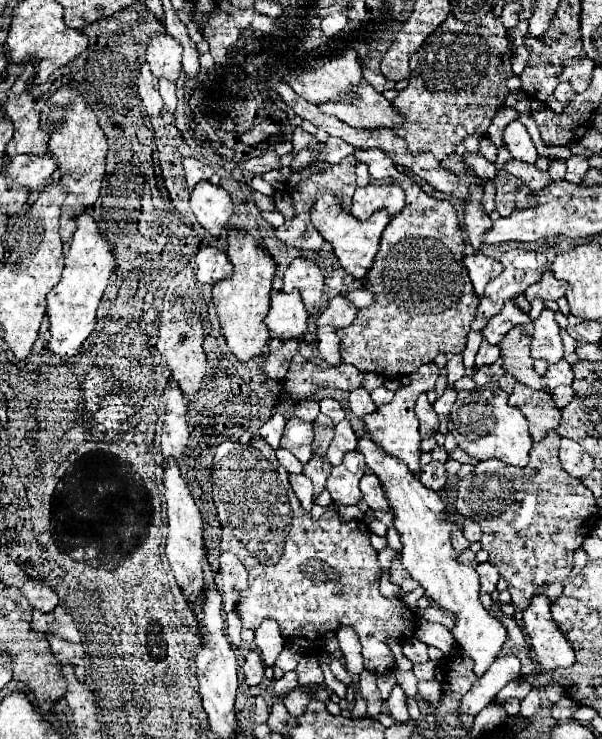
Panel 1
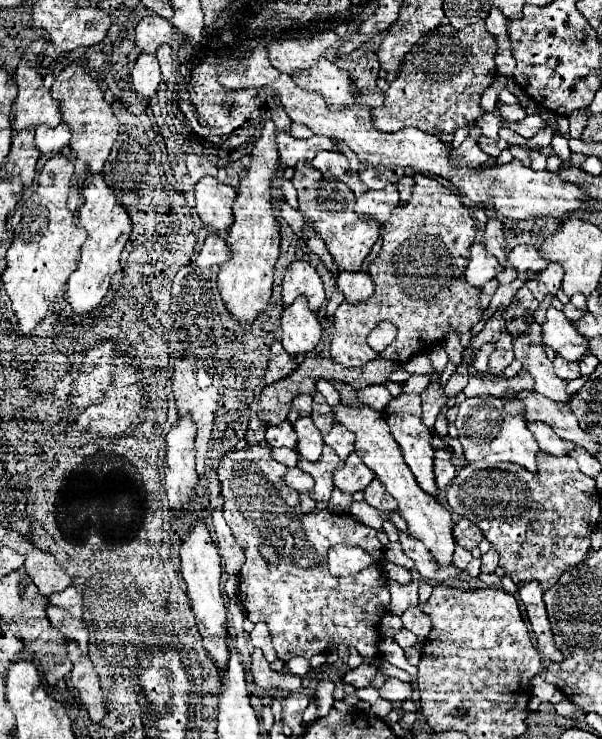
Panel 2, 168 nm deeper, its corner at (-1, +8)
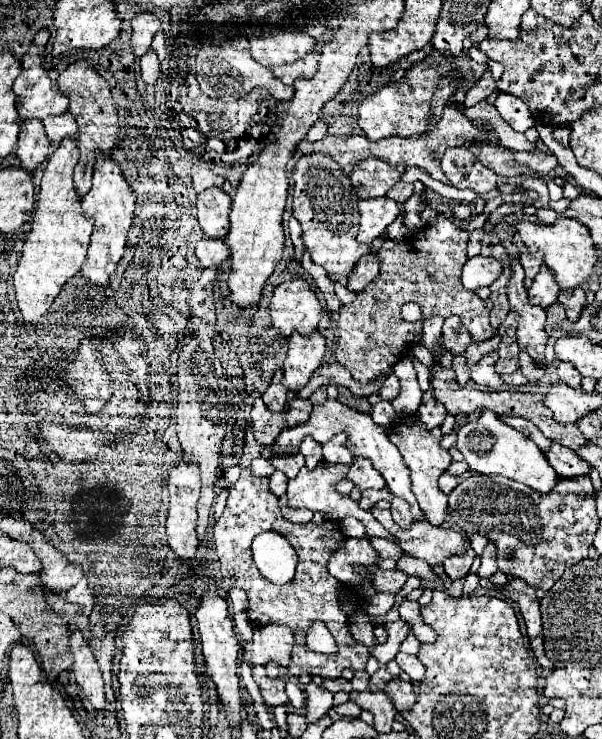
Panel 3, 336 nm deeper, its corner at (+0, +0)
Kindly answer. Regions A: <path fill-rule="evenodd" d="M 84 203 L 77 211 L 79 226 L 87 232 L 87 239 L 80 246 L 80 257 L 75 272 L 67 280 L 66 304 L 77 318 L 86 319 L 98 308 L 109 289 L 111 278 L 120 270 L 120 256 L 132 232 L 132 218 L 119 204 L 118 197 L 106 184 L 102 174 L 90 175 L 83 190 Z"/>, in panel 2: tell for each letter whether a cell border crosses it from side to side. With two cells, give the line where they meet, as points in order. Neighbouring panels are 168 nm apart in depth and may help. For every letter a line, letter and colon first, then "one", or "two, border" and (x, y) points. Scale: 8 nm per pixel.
A: one

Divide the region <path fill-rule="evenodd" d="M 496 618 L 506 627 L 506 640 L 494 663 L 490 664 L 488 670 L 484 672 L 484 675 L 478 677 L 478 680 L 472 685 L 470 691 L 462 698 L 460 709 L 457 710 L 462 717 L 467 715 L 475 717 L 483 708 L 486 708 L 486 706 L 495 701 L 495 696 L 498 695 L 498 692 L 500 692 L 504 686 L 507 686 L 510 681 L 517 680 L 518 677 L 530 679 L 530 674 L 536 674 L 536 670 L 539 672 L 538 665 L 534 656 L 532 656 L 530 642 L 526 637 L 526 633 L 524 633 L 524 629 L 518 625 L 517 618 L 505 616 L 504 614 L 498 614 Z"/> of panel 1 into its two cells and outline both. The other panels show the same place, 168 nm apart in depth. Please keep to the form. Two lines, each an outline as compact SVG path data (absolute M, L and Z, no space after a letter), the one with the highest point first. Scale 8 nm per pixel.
M498 614L496 618L507 630L506 640L498 653L498 657L506 655L516 656L521 663L519 677L530 679L530 674L536 674L536 670L539 672L539 668L534 656L532 656L531 645L526 633L524 633L524 629L518 625L516 617Z
M514 655L497 657L462 698L457 712L462 717L475 717L483 708L495 701L495 696L504 686L518 679L520 667L521 663Z

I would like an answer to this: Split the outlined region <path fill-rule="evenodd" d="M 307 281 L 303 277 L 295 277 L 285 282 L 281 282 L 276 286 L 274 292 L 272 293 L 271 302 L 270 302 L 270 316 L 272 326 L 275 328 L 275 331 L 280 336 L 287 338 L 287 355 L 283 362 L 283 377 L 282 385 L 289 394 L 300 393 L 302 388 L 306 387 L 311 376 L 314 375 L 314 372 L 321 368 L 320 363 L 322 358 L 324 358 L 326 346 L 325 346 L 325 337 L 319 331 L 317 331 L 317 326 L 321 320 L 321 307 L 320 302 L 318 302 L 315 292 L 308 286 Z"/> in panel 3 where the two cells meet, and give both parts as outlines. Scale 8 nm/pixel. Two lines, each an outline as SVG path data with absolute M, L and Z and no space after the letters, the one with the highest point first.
M295 277L276 286L270 302L272 326L287 338L293 332L311 335L321 320L321 307L315 292L303 277Z
M314 331L311 335L293 332L287 341L282 385L289 394L297 394L306 387L314 372L321 368L320 363L326 351L325 337L319 331Z

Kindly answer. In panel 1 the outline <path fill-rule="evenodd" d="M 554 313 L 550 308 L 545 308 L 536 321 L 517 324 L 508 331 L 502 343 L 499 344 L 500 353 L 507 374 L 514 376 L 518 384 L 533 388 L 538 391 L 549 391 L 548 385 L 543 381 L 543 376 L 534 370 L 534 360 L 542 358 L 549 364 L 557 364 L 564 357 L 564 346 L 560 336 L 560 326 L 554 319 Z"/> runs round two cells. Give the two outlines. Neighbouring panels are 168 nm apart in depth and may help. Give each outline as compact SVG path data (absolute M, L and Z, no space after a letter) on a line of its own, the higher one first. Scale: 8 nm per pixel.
M545 308L534 321L534 332L530 346L534 359L546 360L549 364L557 364L564 357L564 346L560 336L560 326L554 319L550 308Z
M534 321L514 326L499 344L500 353L506 373L514 376L518 384L549 391L543 376L534 370L535 359L530 351L534 328Z

